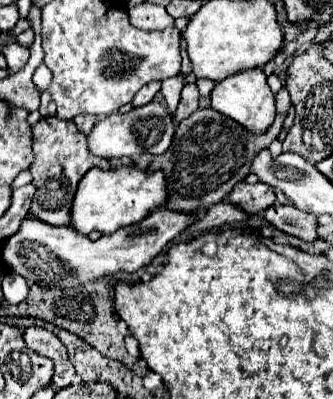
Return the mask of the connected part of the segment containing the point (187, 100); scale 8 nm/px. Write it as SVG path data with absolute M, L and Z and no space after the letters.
M187 83L181 91L181 101L179 101L175 119L183 121L189 115L193 115L193 111L197 111L197 103L199 103L199 89L197 89L195 83Z

